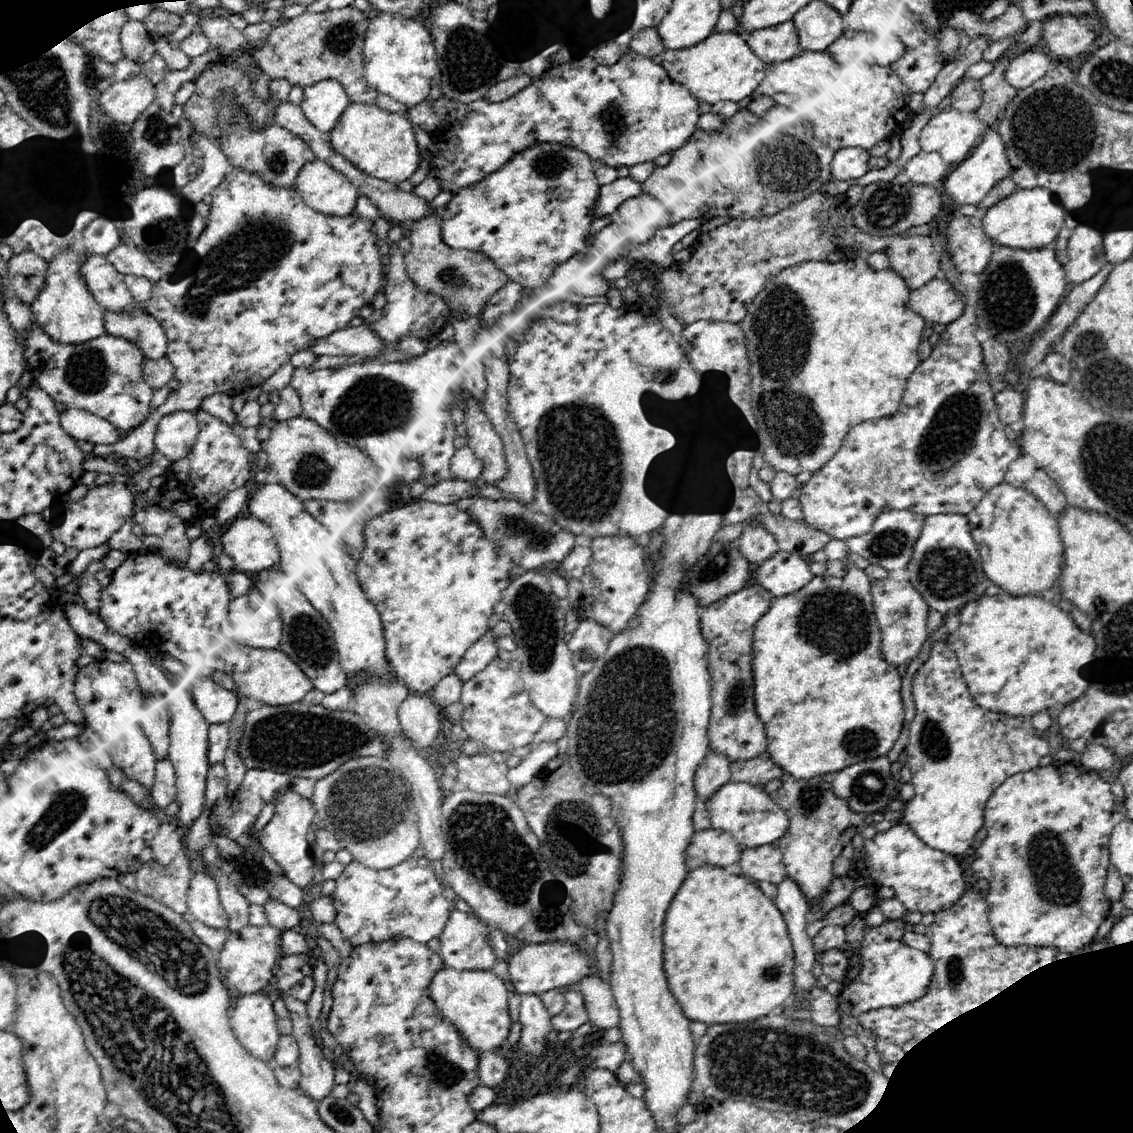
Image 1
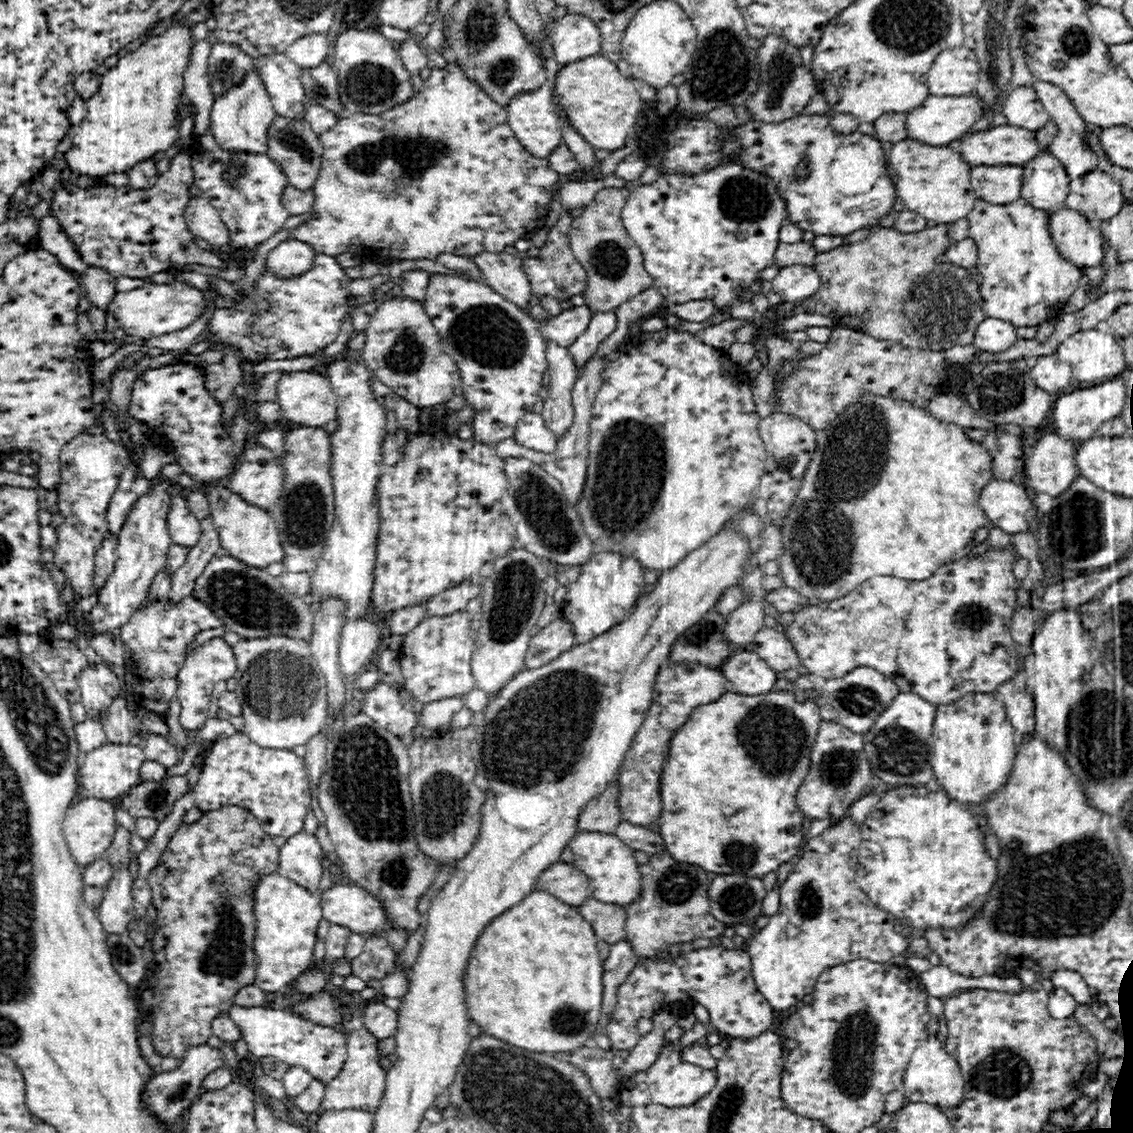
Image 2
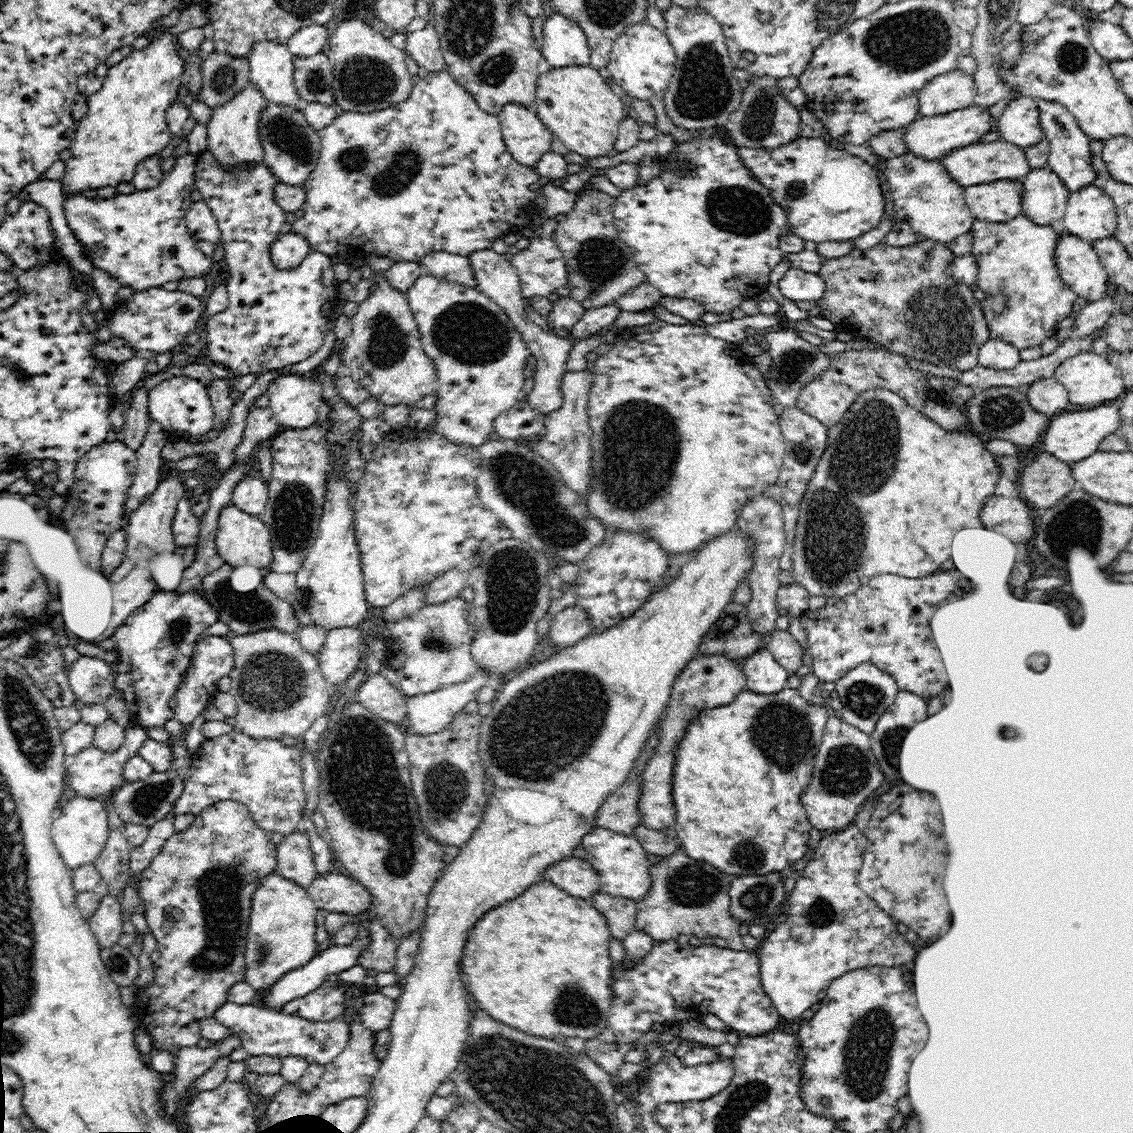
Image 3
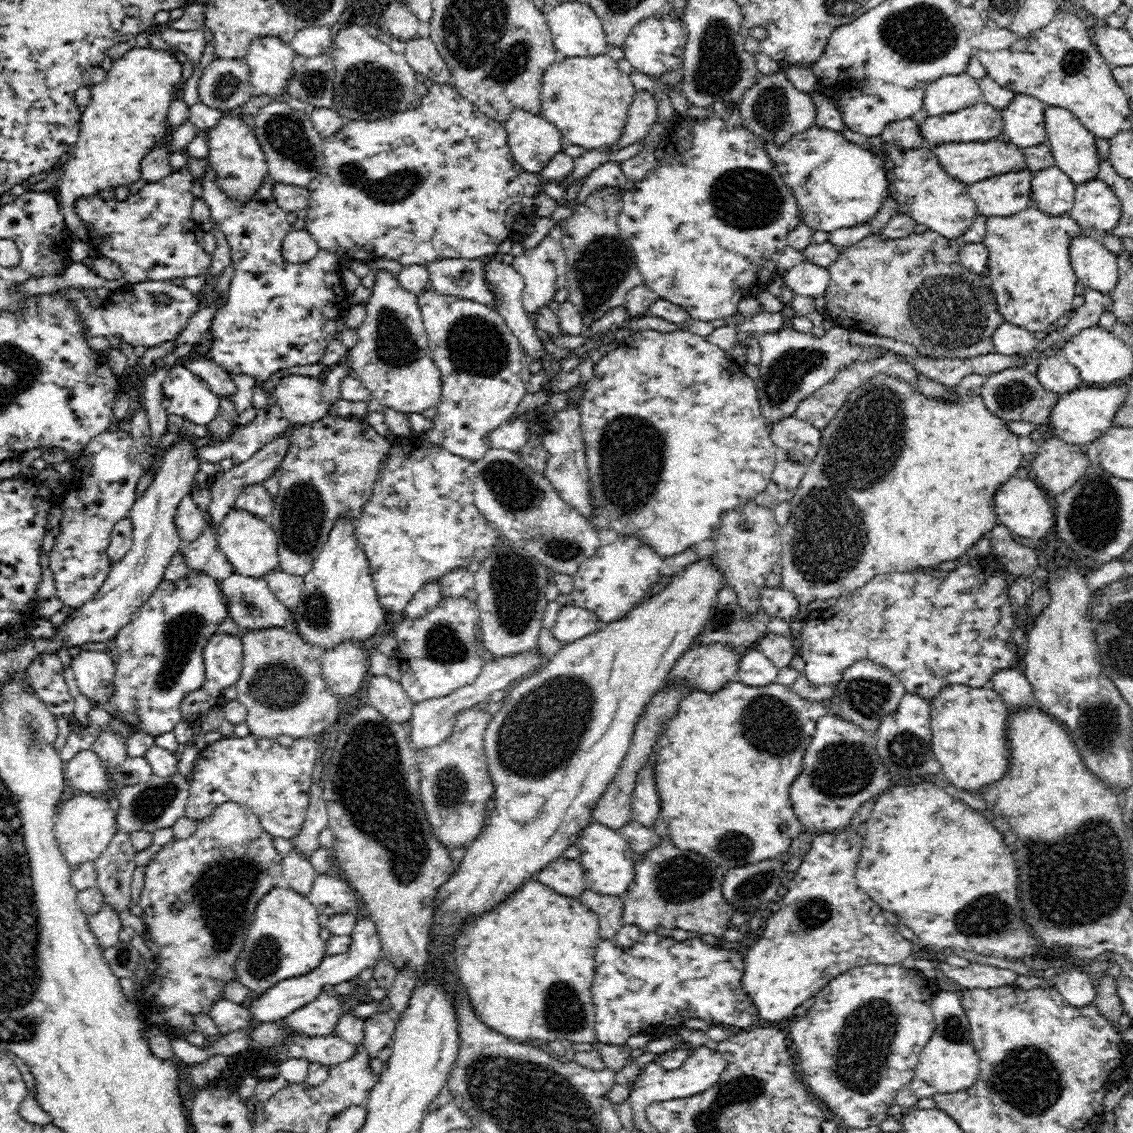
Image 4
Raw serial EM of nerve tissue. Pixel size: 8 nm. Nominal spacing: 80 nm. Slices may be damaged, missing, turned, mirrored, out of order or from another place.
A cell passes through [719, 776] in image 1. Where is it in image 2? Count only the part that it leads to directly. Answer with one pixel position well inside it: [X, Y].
[601, 815]

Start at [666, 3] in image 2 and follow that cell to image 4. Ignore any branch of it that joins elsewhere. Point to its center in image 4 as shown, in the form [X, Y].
[655, 47]

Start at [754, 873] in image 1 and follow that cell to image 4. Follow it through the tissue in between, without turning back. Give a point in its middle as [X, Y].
[610, 909]

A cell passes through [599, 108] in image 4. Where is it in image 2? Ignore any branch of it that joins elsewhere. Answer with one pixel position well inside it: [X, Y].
[603, 106]

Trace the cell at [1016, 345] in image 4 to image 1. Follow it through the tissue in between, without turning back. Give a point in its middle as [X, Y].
[850, 163]

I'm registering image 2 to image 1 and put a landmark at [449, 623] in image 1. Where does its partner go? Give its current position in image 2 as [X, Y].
[439, 563]

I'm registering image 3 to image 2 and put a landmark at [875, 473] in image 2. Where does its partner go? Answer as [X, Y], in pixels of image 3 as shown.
[883, 474]

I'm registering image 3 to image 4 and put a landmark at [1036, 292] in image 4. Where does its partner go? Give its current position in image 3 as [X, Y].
[1027, 306]

